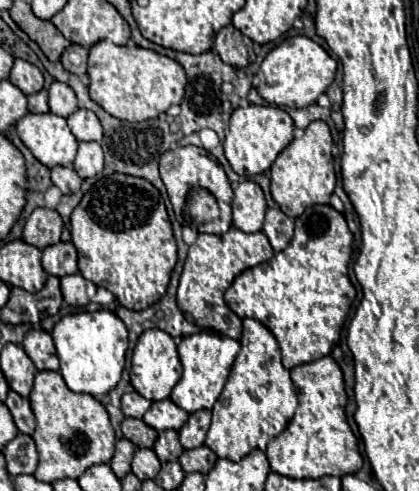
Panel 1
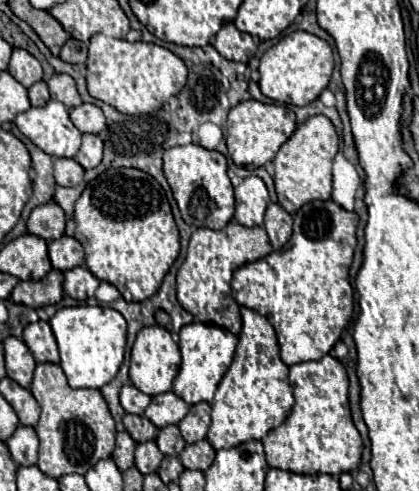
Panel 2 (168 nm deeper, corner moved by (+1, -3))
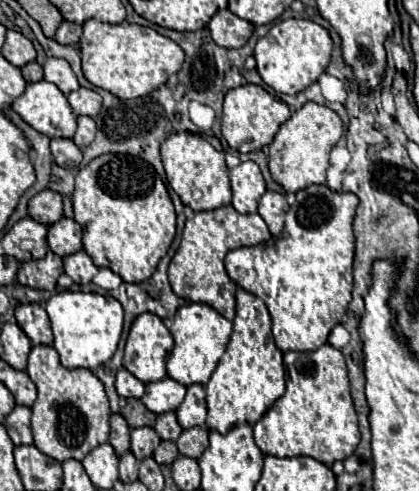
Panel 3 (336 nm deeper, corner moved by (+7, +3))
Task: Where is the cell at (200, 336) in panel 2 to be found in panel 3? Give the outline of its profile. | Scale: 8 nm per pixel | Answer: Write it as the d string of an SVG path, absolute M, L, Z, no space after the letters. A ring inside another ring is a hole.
M189 303L181 307L171 321L171 335L175 339L175 347L167 361L167 375L177 383L189 385L207 385L211 373L215 371L221 355L227 349L233 325L223 315L219 315L213 307L203 303Z

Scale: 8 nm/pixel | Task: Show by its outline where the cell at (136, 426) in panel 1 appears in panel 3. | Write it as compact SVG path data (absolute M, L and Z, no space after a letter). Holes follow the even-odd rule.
M125 399L121 405L121 415L131 429L135 427L153 427L157 415L151 413L139 399Z

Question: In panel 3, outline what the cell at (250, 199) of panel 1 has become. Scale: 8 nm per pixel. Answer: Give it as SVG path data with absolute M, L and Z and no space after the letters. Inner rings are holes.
M245 161L235 169L231 169L229 175L231 175L231 189L233 189L231 205L239 213L255 213L259 199L267 191L259 167L253 161Z

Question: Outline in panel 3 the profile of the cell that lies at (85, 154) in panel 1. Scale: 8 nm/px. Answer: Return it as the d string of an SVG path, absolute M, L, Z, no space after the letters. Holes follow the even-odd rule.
M77 117L77 131L73 137L73 143L83 149L87 145L91 145L91 141L95 139L95 121L91 117Z

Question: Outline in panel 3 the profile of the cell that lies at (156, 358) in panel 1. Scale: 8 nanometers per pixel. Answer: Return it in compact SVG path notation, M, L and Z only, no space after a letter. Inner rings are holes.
M153 313L139 315L129 331L123 367L143 383L161 381L167 377L165 365L173 337L163 321Z

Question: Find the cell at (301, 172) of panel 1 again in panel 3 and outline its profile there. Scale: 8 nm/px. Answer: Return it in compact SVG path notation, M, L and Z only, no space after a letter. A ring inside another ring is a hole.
M307 103L281 125L273 143L269 145L269 171L271 177L283 187L285 193L297 193L309 185L323 185L329 167L329 153L341 139L341 119L325 105Z

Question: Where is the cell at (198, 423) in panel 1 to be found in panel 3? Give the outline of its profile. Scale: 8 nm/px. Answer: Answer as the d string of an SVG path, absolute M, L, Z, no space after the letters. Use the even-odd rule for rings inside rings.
M191 385L187 387L185 401L175 411L177 421L183 429L191 427L203 427L207 419L207 405L205 405L205 389L203 385Z

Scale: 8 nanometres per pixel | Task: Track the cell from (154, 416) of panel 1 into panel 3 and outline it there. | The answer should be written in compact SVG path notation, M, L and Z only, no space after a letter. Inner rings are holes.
M165 377L157 383L147 383L141 403L155 415L161 415L167 411L175 411L183 399L185 399L185 387Z

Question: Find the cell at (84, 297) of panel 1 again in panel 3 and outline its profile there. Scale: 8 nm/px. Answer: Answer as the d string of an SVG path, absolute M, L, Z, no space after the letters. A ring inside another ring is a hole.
M79 251L79 253L73 253L73 255L67 255L63 259L63 267L65 267L65 273L77 283L77 285L89 285L91 279L97 275L97 267L93 265L91 257L85 253L85 251Z

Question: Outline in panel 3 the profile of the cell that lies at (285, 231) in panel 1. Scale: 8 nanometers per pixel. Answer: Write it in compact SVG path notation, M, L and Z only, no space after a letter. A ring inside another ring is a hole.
M267 191L261 201L259 201L259 215L263 217L263 221L267 223L269 231L277 237L283 231L283 223L285 223L285 213L287 213L289 205L285 201L285 197L281 193L273 193Z

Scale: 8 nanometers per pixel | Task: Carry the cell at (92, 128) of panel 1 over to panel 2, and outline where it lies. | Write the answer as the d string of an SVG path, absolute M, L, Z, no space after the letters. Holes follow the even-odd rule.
M81 103L79 107L73 107L69 115L81 133L99 133L105 127L105 115L93 103Z

